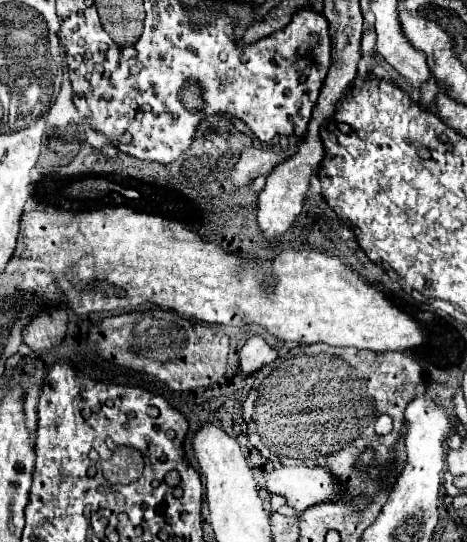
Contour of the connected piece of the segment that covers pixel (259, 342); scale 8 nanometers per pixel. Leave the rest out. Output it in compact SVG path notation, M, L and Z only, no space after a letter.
M250 336L240 352L240 370L244 374L250 374L274 362L276 358L278 358L278 350L268 346L260 336Z

